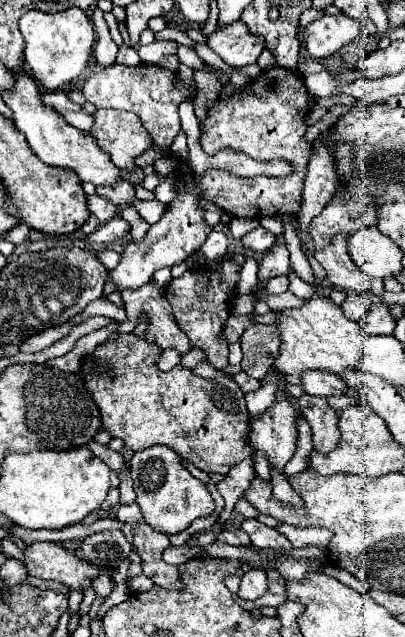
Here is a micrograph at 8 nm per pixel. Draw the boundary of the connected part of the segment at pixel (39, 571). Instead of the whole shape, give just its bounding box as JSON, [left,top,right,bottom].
[25,542,99,592]

